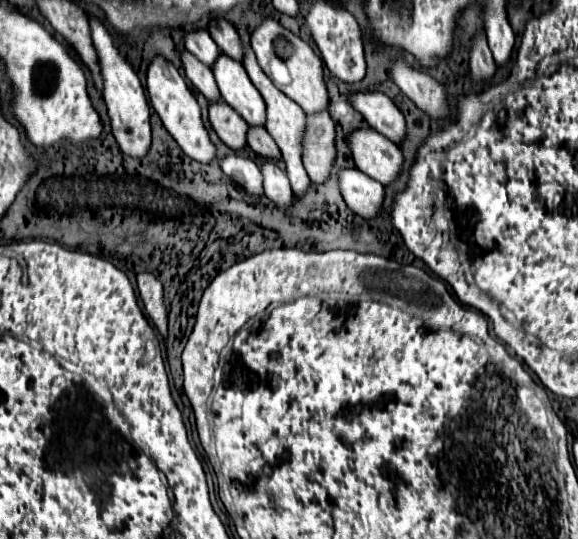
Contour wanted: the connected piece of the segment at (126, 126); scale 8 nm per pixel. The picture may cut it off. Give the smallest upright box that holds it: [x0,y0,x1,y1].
[91,21,151,157]

